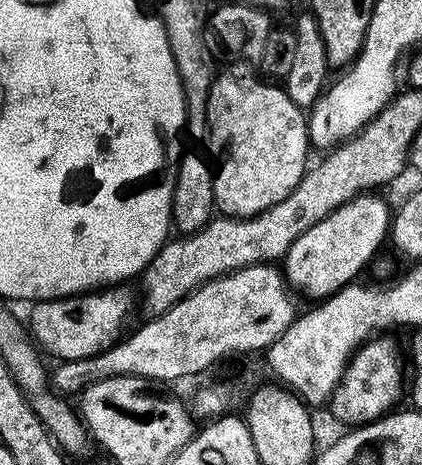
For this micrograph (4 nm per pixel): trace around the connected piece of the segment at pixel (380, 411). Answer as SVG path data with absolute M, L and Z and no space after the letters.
M375 338L356 349L350 363L329 401L329 409L343 426L370 424L388 415L396 407L399 395L405 392L405 376L399 365L399 352L391 340Z

